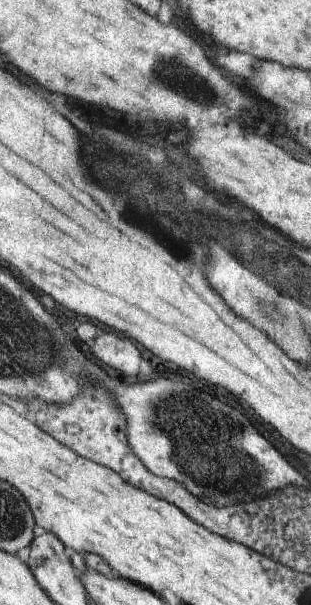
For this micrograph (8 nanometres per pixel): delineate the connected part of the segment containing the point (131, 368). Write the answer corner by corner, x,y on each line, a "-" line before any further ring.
117,332
99,334
90,351
116,375
133,376
141,370
141,350
133,340

